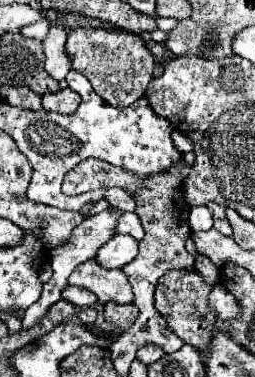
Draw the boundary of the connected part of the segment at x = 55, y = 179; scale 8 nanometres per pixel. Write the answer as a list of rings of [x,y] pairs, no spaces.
[[[31,163],[31,165],[33,165],[33,179],[31,179],[31,185],[27,191],[27,197],[31,201],[59,207],[59,209],[71,209],[71,211],[81,211],[81,207],[89,203],[89,193],[83,193],[77,197],[67,197],[61,191],[63,177],[71,169],[35,169],[41,165],[35,165],[35,163]]]

